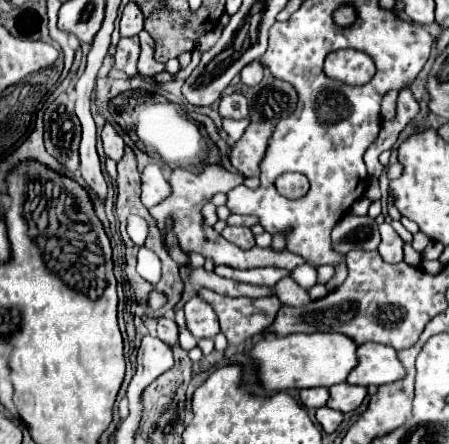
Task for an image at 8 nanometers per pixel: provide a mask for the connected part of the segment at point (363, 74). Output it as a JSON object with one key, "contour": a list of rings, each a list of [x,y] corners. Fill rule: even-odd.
{"contour":[[[353,49],[335,51],[325,59],[325,73],[331,79],[339,79],[351,85],[365,85],[373,73],[375,65],[369,55]]]}

